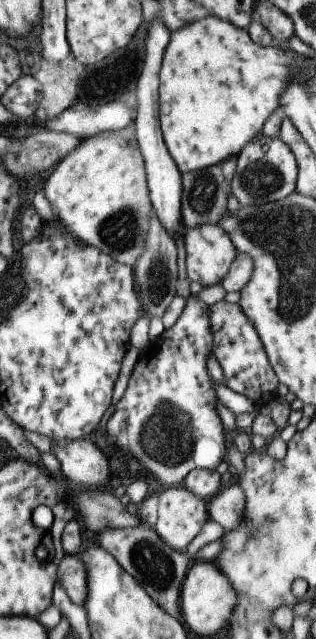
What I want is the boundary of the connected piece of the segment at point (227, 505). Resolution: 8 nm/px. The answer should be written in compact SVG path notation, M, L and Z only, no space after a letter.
M234 482L207 501L207 511L209 520L220 524L225 531L236 529L245 515L245 496L238 483Z

